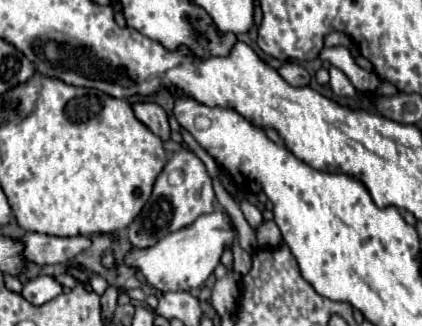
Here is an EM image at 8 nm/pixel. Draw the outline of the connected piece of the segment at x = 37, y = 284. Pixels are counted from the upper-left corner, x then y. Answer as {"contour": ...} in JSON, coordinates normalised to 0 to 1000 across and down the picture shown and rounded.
{"contour":[[[118,844],[71,856],[57,868],[57,887],[52,887],[52,911],[76,936],[104,936],[142,899],[147,899],[147,874]]]}

